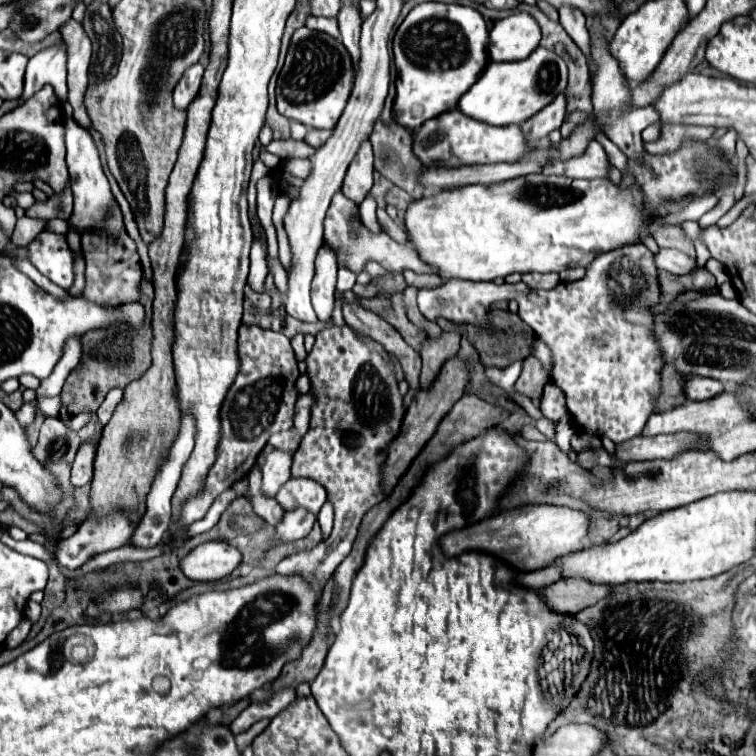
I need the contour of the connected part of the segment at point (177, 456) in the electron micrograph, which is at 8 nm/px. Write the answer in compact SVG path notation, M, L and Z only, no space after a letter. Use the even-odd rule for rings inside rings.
M183 416L181 418L179 436L177 436L177 440L171 446L167 460L161 464L161 468L157 472L157 478L153 482L153 488L151 488L151 492L147 496L145 518L139 524L139 528L135 530L135 534L133 534L133 544L139 546L139 548L153 548L153 546L157 546L163 540L163 536L167 534L167 530L169 530L169 522L171 522L171 496L173 496L173 492L177 488L177 482L181 478L181 468L187 462L189 454L193 452L193 434L195 434L195 420L191 416Z

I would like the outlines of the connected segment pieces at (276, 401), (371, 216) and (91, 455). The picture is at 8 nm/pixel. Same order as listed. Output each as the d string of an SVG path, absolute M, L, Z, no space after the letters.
M241 324L239 358L241 370L221 406L223 438L217 450L217 460L207 474L205 492L201 496L187 500L183 506L181 522L187 526L201 520L211 508L213 500L223 490L231 488L237 480L243 480L251 472L259 452L263 450L271 434L289 430L293 426L293 408L299 398L295 392L295 380L299 378L299 370L289 338L273 330Z
M367 196L361 204L359 204L359 212L361 212L361 220L365 222L365 226L371 230L371 232L381 232L379 224L377 224L377 216L375 216L375 200L371 196Z
M85 442L73 462L71 468L71 484L73 486L85 486L93 480L93 460L95 460L95 446L91 442Z

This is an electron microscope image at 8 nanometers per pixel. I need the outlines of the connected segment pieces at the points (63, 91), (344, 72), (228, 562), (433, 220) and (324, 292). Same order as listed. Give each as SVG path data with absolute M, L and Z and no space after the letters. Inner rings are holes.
M65 42L43 48L29 60L25 72L25 92L21 98L23 100L31 98L45 84L53 86L61 102L67 100L67 44Z
M299 28L291 36L285 64L277 80L277 110L309 128L333 130L353 88L353 62L345 46L325 32Z
M205 542L181 560L181 570L191 580L213 582L231 574L241 564L241 560L241 552L231 544Z
M683 140L683 144L675 150L675 152L669 152L669 154L649 154L647 158L643 158L643 162L631 162L631 158L627 158L627 174L623 174L621 178L621 184L615 186L611 180L601 180L601 178L595 178L595 180L571 180L571 178L563 178L563 176L545 176L545 174L531 174L531 176L523 176L523 178L515 178L515 180L507 180L503 184L493 184L493 186L483 186L483 184L471 184L471 186L463 186L463 188L455 188L455 190L441 190L433 196L425 196L421 200L415 200L407 214L405 214L405 228L407 228L407 234L409 234L409 242L411 246L419 252L421 260L427 262L429 266L437 268L439 270L439 276L443 278L463 278L463 280L495 280L495 278L505 278L507 274L513 274L513 272L519 272L519 274L525 274L525 272L563 272L563 270L569 270L569 268L587 268L597 254L601 252L607 252L607 250L615 250L619 246L625 246L625 244L631 244L631 242L641 242L641 226L647 226L653 222L653 218L665 214L665 202L671 200L671 202L683 202L685 198L693 198L693 196L707 196L707 194L715 194L715 196L721 196L725 188L733 186L733 180L735 180L735 168L733 166L727 166L727 162L723 162L723 158L719 158L719 154L715 154L713 150L707 150L707 142L695 142L695 140ZM631 178L633 182L641 188L645 200L639 202L637 198L633 198L633 194L629 192L629 184L631 184Z
M323 244L317 252L315 278L313 278L313 290L311 290L313 308L321 322L327 322L331 318L331 312L335 306L335 282L337 282L335 252Z

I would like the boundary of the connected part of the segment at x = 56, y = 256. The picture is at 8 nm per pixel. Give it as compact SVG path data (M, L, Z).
M43 230L43 234L39 234L27 246L27 252L37 270L53 284L61 286L63 290L69 290L73 286L75 254L69 250L65 236Z

